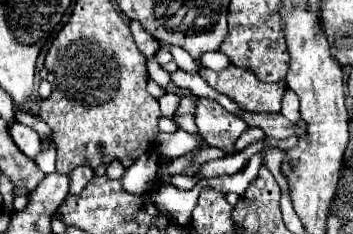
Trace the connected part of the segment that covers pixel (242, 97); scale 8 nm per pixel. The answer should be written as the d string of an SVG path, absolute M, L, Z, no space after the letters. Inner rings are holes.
M230 65L222 72L214 72L208 68L200 68L198 74L218 92L236 100L242 110L248 112L280 112L280 100L286 92L284 82L266 84L252 74L252 70L244 70Z

